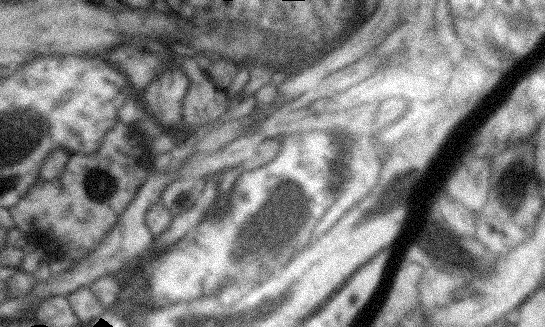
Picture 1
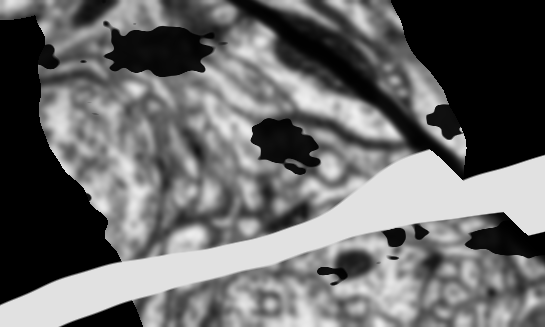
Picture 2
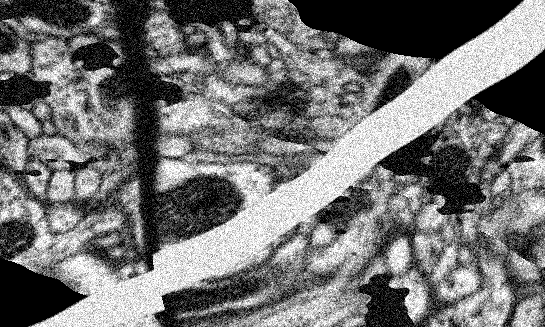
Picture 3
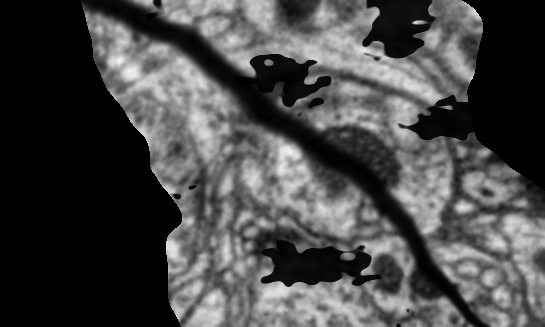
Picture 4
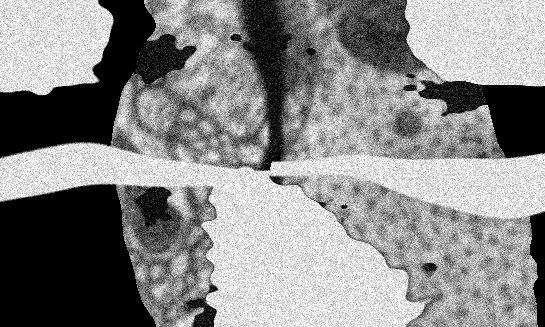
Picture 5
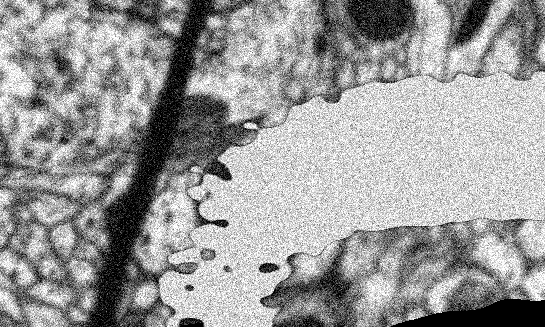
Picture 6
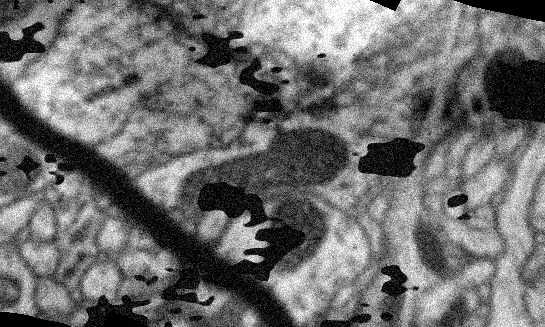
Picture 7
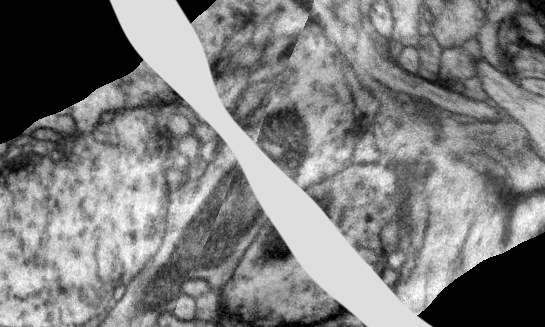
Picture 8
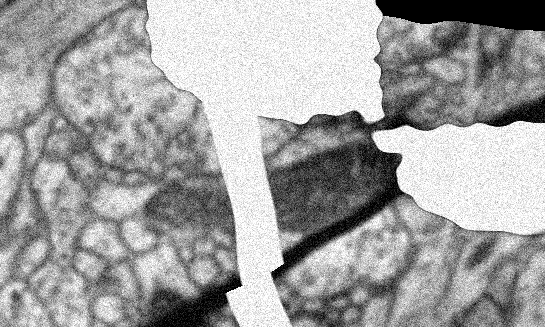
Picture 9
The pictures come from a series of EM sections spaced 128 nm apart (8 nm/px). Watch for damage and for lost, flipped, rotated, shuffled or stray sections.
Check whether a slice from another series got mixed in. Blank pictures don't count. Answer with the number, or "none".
5

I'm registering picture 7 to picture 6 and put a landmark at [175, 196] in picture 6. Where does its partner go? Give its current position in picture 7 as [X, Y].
[235, 229]

